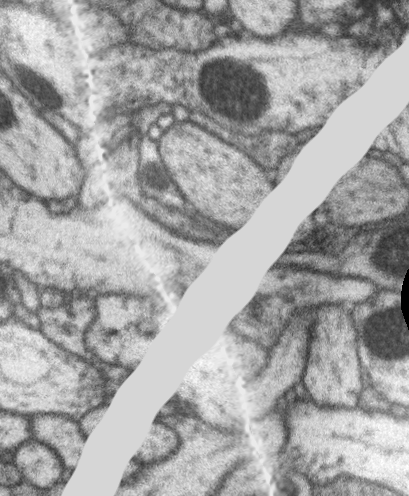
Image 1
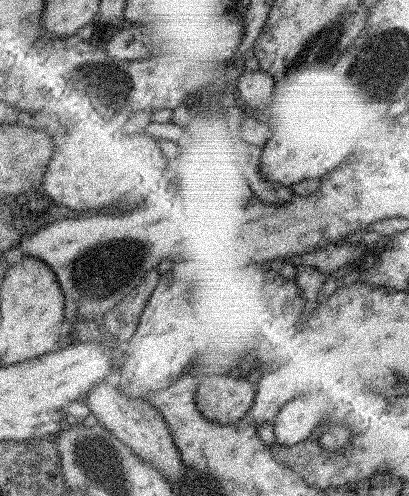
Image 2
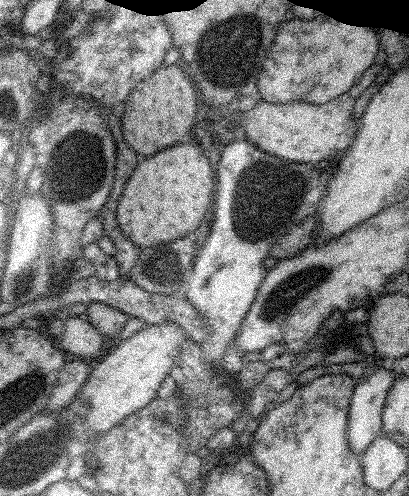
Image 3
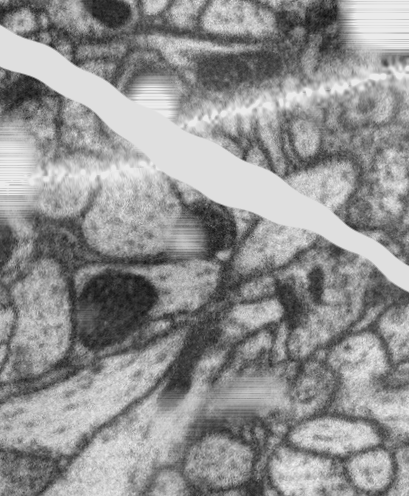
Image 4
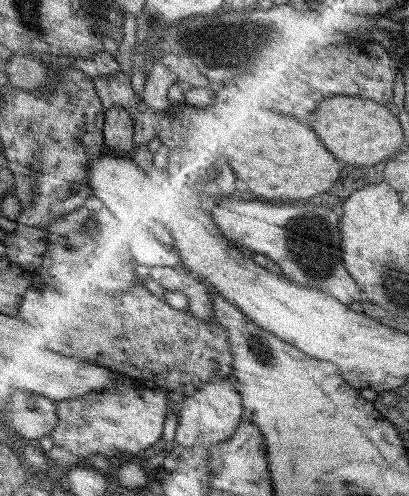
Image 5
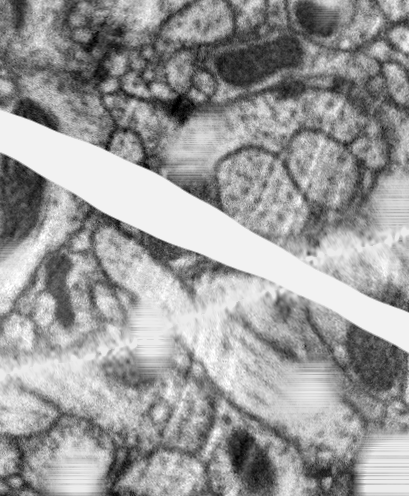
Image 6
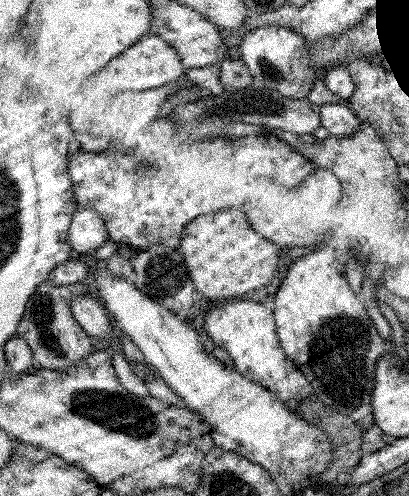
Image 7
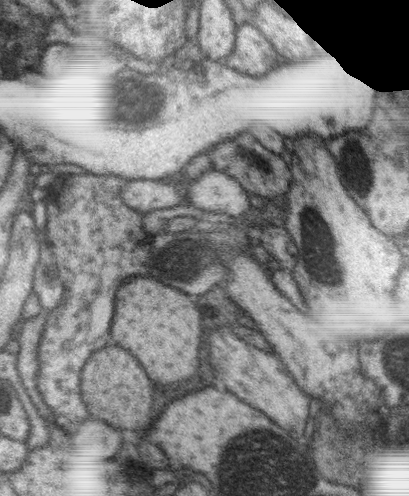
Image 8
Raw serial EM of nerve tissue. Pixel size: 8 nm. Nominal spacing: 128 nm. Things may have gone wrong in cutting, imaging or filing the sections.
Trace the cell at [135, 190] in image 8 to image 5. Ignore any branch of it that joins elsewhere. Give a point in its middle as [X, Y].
[119, 136]

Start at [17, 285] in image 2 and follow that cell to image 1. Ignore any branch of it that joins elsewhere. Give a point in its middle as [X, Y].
[332, 372]

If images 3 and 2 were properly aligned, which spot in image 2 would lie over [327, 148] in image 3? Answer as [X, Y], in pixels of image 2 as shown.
[48, 328]

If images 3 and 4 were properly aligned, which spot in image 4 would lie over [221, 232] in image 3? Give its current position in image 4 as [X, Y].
[157, 269]

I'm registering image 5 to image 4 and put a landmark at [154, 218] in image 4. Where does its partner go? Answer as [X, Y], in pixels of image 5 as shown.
[260, 151]

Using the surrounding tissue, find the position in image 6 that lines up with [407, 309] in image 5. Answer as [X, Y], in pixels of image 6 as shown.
[377, 383]

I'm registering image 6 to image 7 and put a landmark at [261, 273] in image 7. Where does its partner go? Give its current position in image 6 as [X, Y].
[285, 224]

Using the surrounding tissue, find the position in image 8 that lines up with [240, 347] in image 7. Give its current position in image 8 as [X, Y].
[250, 358]

